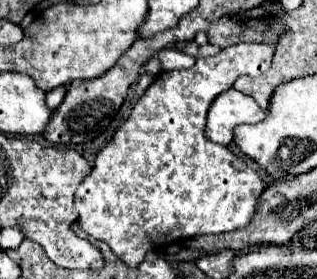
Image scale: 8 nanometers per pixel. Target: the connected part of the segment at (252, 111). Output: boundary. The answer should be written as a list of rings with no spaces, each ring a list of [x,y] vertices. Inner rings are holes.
[[[229,89],[221,93],[207,115],[207,139],[231,145],[233,143],[233,129],[241,123],[257,123],[269,117],[267,109],[261,109],[257,101],[237,89]]]

